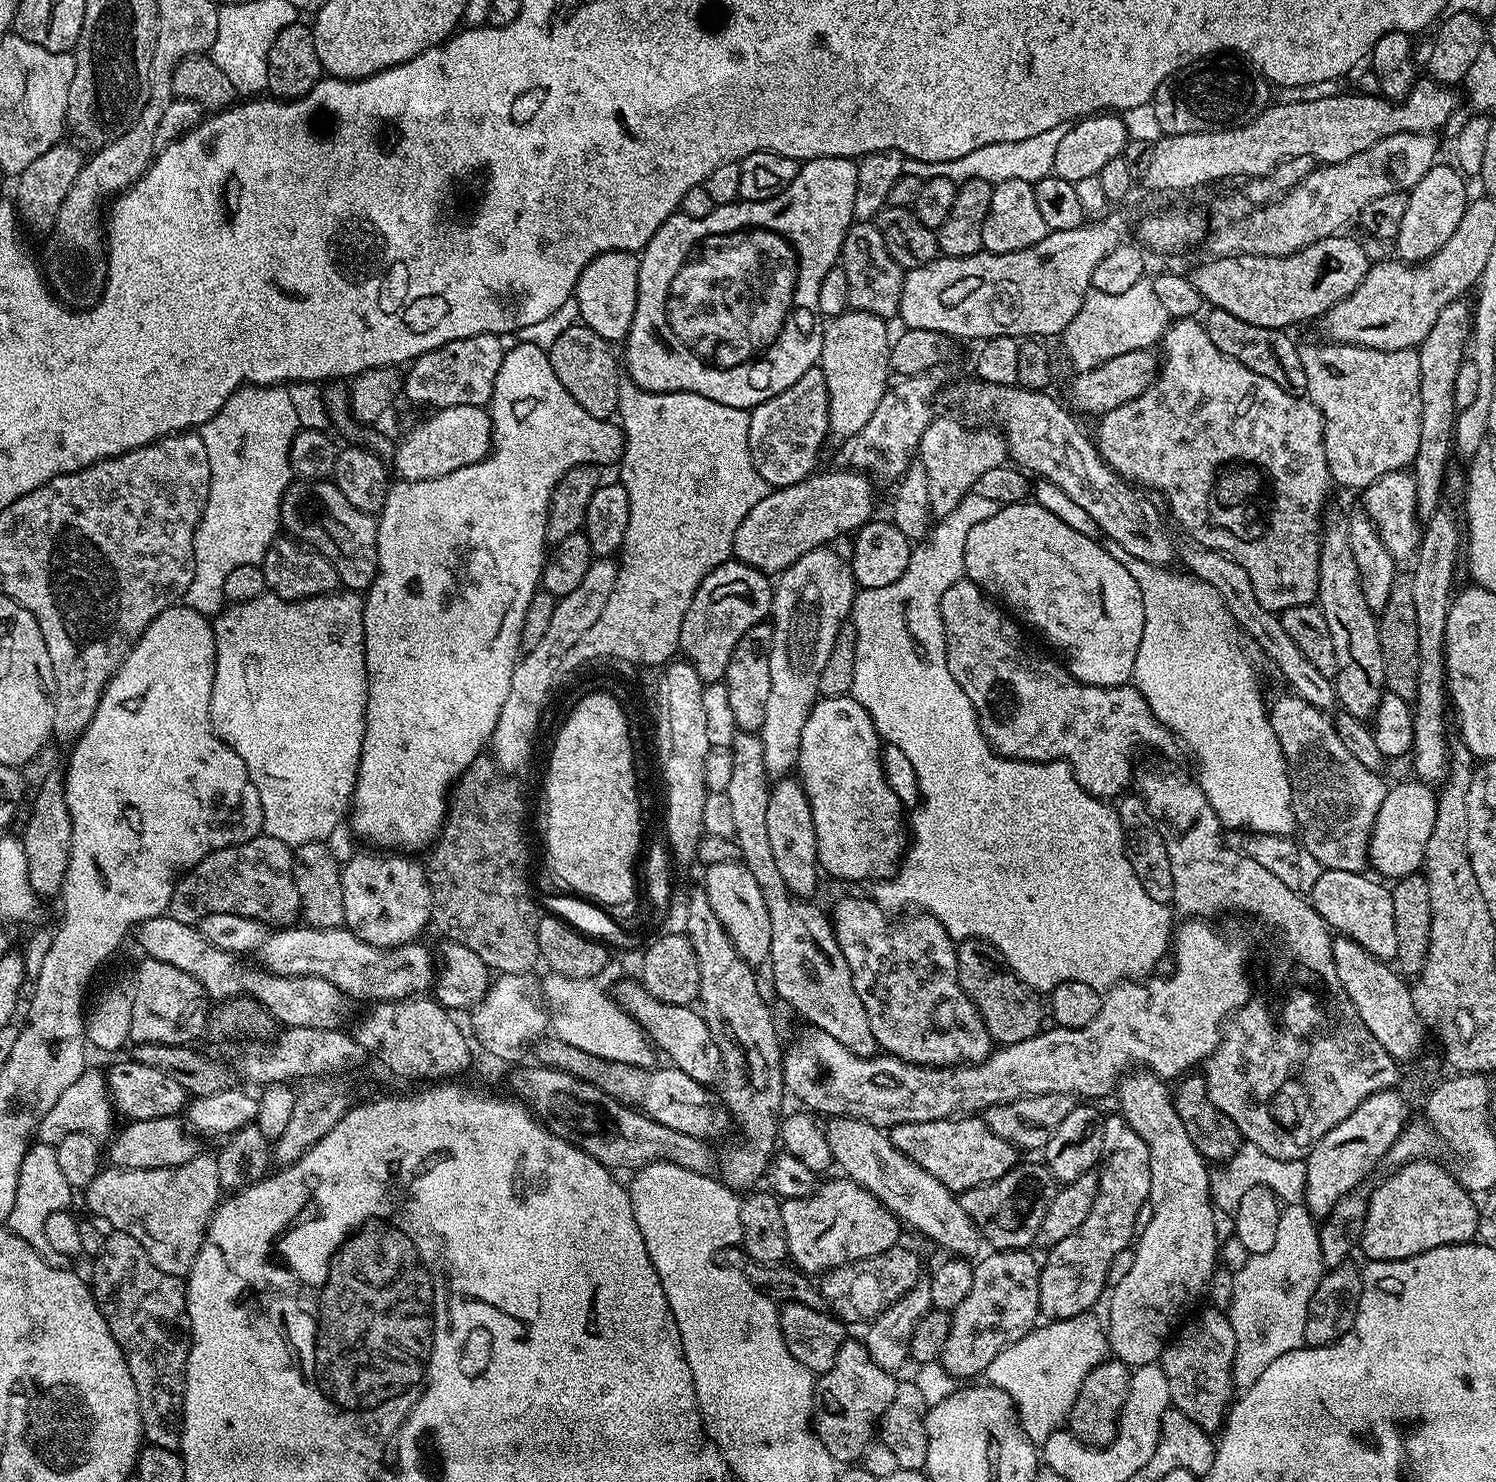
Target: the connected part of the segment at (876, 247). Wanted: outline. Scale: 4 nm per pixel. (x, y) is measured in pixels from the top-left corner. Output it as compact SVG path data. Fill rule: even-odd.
M853 222L849 226L842 242L838 267L846 274L846 286L850 286L848 306L851 311L869 312L885 318L899 313L905 269L890 258L890 250L886 250L886 242L882 242L882 234L875 223Z

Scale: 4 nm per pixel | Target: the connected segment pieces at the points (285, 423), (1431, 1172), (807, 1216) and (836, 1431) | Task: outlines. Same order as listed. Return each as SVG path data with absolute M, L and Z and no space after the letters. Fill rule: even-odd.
M245 386L233 394L199 429L210 458L210 494L194 538L194 579L186 590L183 603L191 611L212 618L225 607L222 585L230 570L238 566L261 564L266 550L277 539L280 527L280 503L294 473L289 463L291 442L302 428L296 404L284 386Z
M1432 1158L1412 1160L1399 1165L1393 1176L1388 1176L1367 1197L1368 1213L1364 1219L1364 1233L1360 1235L1359 1251L1365 1252L1368 1260L1401 1260L1414 1258L1426 1250L1451 1244L1467 1244L1477 1239L1478 1214L1480 1213L1473 1193L1466 1191L1447 1167L1435 1164Z
M839 1178L828 1180L819 1185L809 1196L798 1196L782 1203L782 1223L786 1225L786 1242L791 1263L805 1274L823 1273L833 1268L843 1268L856 1260L865 1260L871 1256L882 1254L886 1250L897 1247L900 1236L901 1221L893 1212L881 1204L880 1199L870 1194L854 1180Z
M845 1339L838 1358L830 1370L819 1373L814 1384L812 1423L822 1446L837 1465L848 1466L863 1457L880 1423L880 1415L894 1402L897 1377L889 1369L880 1368L870 1358L859 1339Z

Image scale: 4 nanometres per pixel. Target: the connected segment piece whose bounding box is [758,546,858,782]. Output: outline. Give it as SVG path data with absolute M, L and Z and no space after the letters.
M825 546L802 554L798 562L779 573L774 584L770 613L770 698L766 698L766 718L762 718L758 733L766 774L772 782L789 777L795 769L802 726L806 726L806 718L820 696L818 678L822 666L826 666L826 658L834 650L838 630L849 619L852 599L858 591L851 563L832 550Z

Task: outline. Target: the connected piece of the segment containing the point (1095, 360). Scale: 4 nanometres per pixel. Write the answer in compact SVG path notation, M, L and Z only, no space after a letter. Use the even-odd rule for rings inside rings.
M1151 279L1138 281L1126 294L1102 294L1089 291L1082 302L1082 310L1074 314L1074 322L1062 333L1064 352L1070 363L1081 373L1114 358L1126 354L1126 350L1152 348L1170 327L1170 318L1154 294Z

